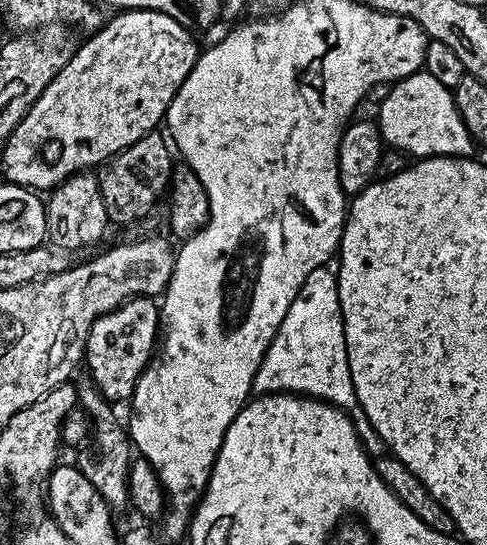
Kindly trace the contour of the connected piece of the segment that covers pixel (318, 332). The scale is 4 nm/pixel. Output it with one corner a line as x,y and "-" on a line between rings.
331,268
310,271
306,283
302,283
294,303
290,303
290,311
286,311
286,319
282,319
258,367
258,375
254,375
252,387
260,395
295,393
328,402
352,418
354,431
369,457
375,459
385,456
384,440
378,431
374,431
370,419
366,419
366,411
362,411
354,391
354,379
350,375
350,363
346,355
344,316
338,299
338,283

